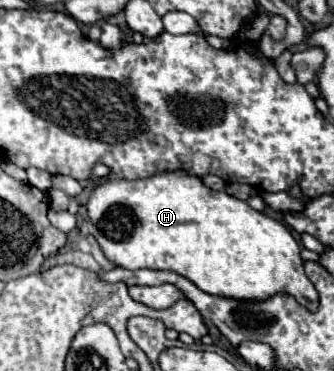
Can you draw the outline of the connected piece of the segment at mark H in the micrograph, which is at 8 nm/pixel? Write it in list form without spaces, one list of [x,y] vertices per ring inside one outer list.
[[[175,169],[175,171],[161,171],[161,173],[155,173],[151,177],[145,177],[145,179],[135,179],[135,181],[127,181],[127,179],[107,179],[103,181],[101,185],[97,185],[91,193],[89,193],[89,201],[87,201],[87,215],[93,223],[93,237],[97,239],[97,243],[101,245],[103,253],[107,259],[111,259],[115,265],[119,267],[125,267],[125,269],[169,269],[169,271],[175,271],[183,277],[187,277],[189,281],[193,281],[201,291],[205,293],[211,293],[211,295],[221,295],[221,297],[233,297],[233,299],[269,299],[273,297],[275,293],[289,293],[293,295],[301,305],[309,307],[309,309],[315,309],[317,307],[317,291],[313,287],[313,283],[307,279],[305,271],[303,271],[303,259],[299,255],[299,243],[293,239],[293,235],[289,233],[289,229],[281,223],[281,221],[275,221],[271,217],[267,217],[265,213],[261,211],[255,211],[251,209],[245,201],[237,199],[237,197],[231,197],[227,193],[221,193],[221,191],[213,191],[209,189],[207,185],[203,185],[203,181],[195,175],[187,175],[187,171],[183,169]]]

